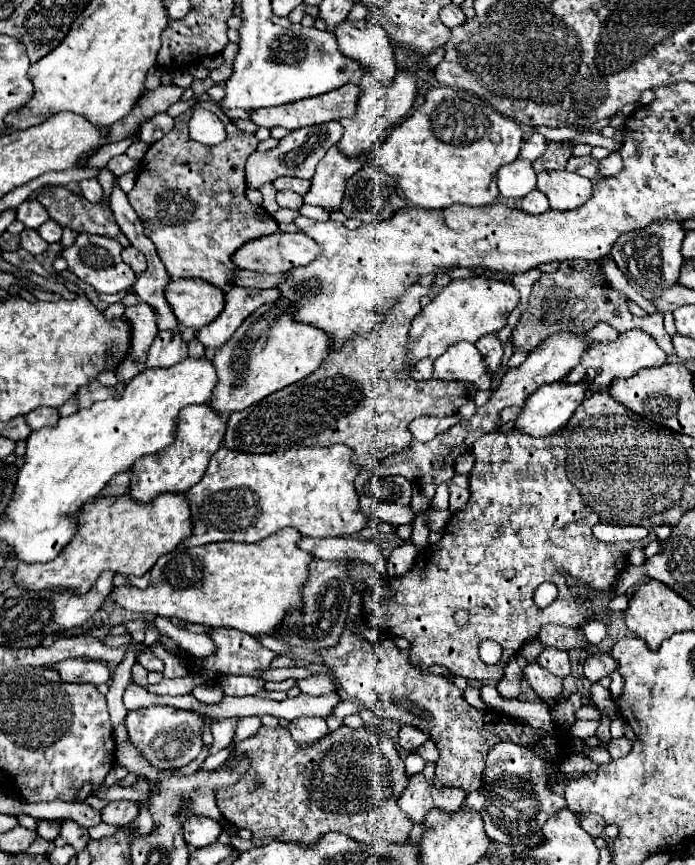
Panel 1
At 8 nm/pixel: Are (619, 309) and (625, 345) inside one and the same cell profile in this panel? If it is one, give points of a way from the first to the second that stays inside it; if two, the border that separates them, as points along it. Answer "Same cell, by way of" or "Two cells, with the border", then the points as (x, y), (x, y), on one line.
Two cells, with the border (620, 333), (636, 328), (643, 330), (651, 335), (657, 342), (657, 345), (668, 355)

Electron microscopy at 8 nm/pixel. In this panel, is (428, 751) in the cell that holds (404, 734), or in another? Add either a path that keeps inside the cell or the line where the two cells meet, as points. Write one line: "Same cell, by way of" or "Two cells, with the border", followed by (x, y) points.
Two cells, with the border (415, 752), (419, 747), (421, 747), (421, 745), (423, 745), (423, 743), (425, 743), (425, 741), (428, 741), (430, 738)

